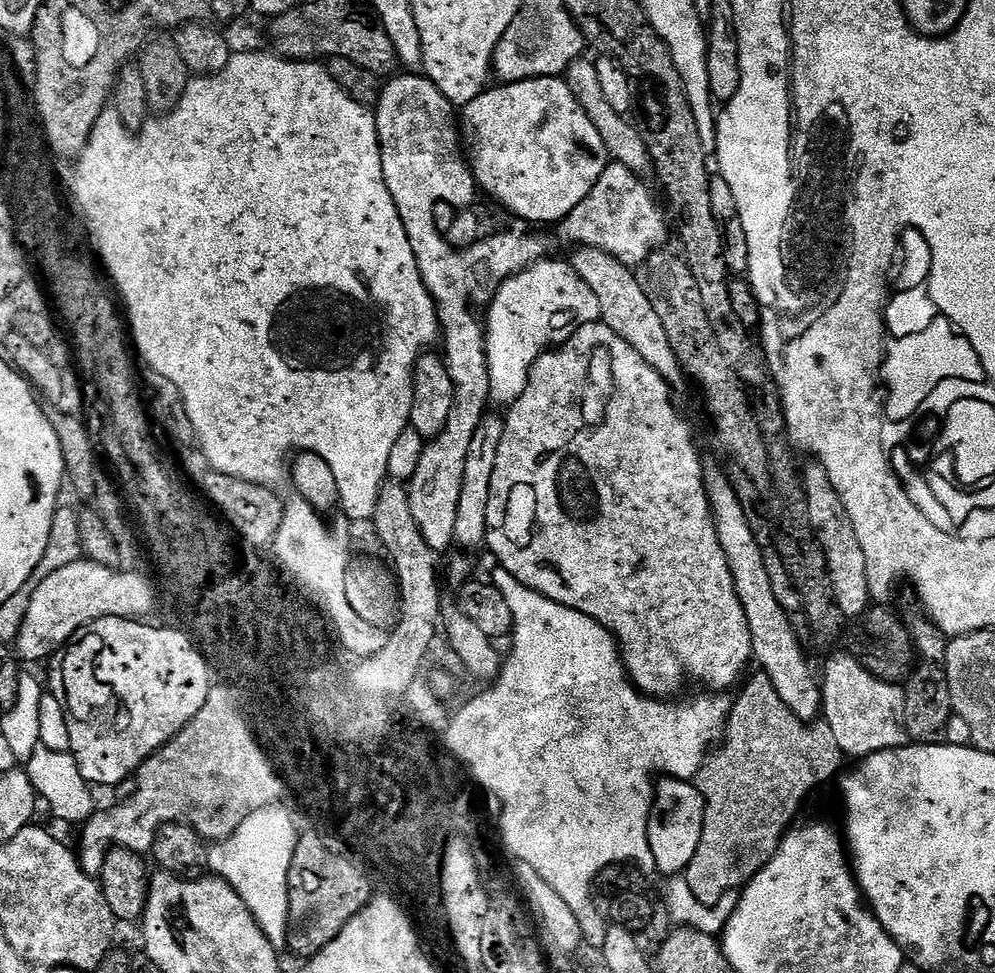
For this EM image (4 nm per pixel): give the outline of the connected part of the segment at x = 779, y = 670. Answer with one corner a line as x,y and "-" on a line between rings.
705,467
704,485
712,507
714,526
718,530
718,542
722,546
722,554
726,554
726,562
734,578
734,590
738,594
738,602
742,602
742,610
750,626
755,663
760,663
759,671
768,675
774,690
778,692
778,698
796,717
809,722
815,721
822,712
822,688
818,680
816,684
812,677
812,668
800,649
801,637
797,636
792,627
791,618
774,598
769,575
762,562
762,548
758,546
754,530
750,530
750,522
746,522
746,510
742,510
742,502
738,502
738,494
731,479
727,475
723,476
718,469

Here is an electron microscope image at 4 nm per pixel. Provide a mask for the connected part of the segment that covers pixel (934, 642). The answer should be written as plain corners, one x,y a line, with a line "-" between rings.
917,610
912,617
907,617
906,625
916,645
917,657
923,663
913,671
903,685
904,718
909,733
917,741
936,742
941,739
944,728
948,724
948,719
954,714
950,690
948,689
948,678
945,669
941,667
944,664
944,655
948,652
948,640
941,628
937,628
936,624
928,619
923,611

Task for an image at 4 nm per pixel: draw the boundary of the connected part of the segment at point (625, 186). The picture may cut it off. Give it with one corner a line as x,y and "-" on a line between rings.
612,162
598,178
594,190
574,206
574,210
565,220
559,221
560,236
571,246
606,250
618,262
629,266
638,266
652,252
659,252
665,247
668,236
664,228
656,224
656,208
648,204
644,193
644,184
639,175
626,166

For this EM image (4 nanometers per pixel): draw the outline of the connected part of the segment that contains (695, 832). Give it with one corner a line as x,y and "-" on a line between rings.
664,776
655,781
652,812
648,816
648,841
657,873
661,872
664,878
687,873
690,858
694,858
694,850
698,850
698,842
702,842
703,821
704,799
695,783
676,776

